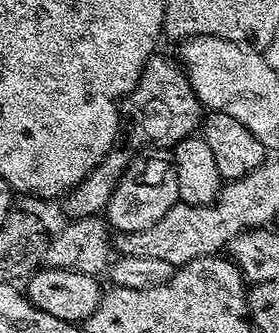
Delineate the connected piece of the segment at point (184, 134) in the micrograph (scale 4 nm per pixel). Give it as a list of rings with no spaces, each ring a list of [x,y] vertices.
[[[161,53],[150,56],[141,77],[138,78],[138,83],[120,103],[120,139],[121,142],[126,142],[127,148],[115,145],[96,164],[86,179],[82,179],[66,192],[61,203],[63,202],[62,211],[66,214],[67,220],[98,215],[105,208],[114,187],[125,173],[126,166],[130,164],[132,153],[151,145],[162,145],[158,143],[173,145],[182,139],[191,138],[201,128],[204,118],[203,105],[193,91],[185,70],[174,59],[173,61]]]

